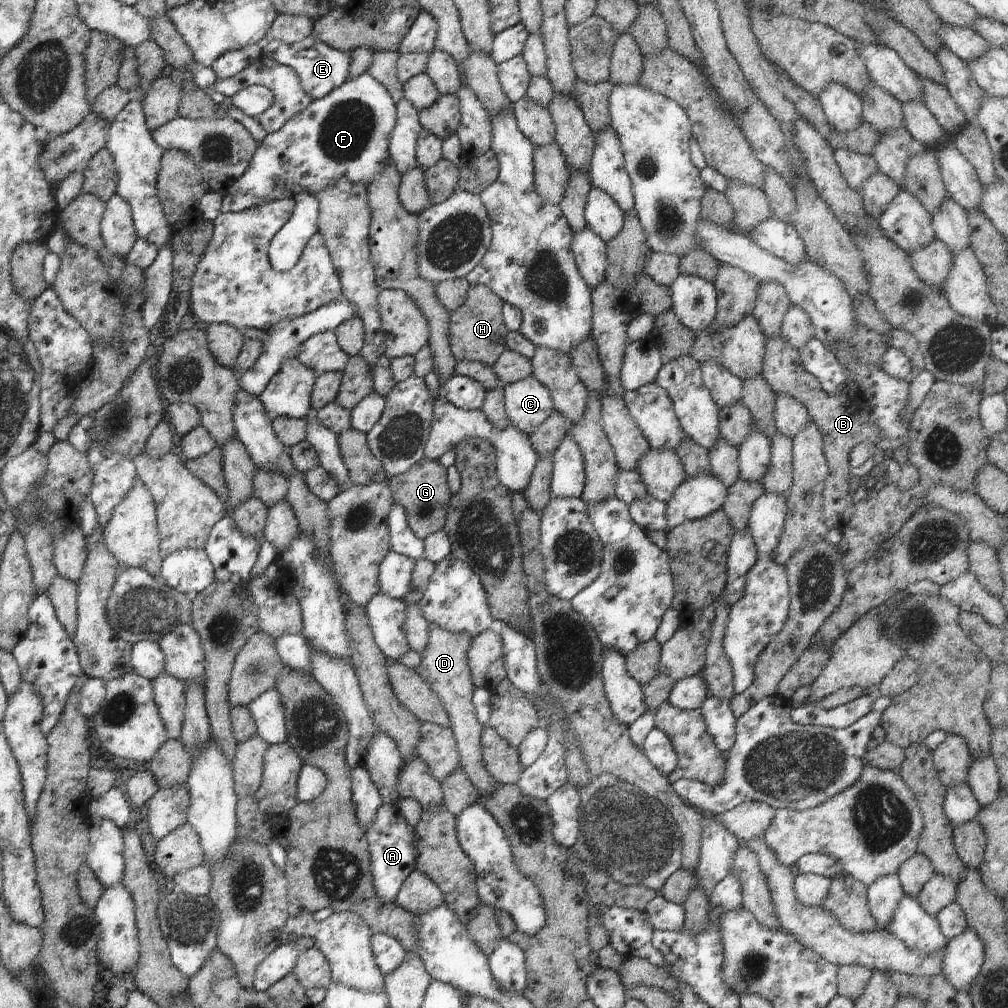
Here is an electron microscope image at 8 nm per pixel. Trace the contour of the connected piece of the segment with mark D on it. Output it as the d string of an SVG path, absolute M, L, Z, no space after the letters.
M430 625L428 644L421 654L421 665L415 671L430 687L430 690L438 695L445 712L448 713L448 727L452 729L457 744L461 769L477 788L480 797L488 797L495 790L498 782L492 778L483 763L481 730L484 726L475 715L472 697L476 686L473 683L471 670L468 666L467 652L471 640L470 635L457 635L442 627Z

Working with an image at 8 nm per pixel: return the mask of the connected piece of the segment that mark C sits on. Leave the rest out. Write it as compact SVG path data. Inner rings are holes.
M532 375L504 385L503 389L511 426L526 435L532 434L554 412L550 391Z

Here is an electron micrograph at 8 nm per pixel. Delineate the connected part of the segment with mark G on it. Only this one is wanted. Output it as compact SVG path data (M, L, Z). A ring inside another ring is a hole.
M422 457L408 472L389 478L386 482L394 503L400 503L407 512L407 523L412 532L424 540L429 534L445 527L446 508L451 499L447 483L447 468L437 460Z

